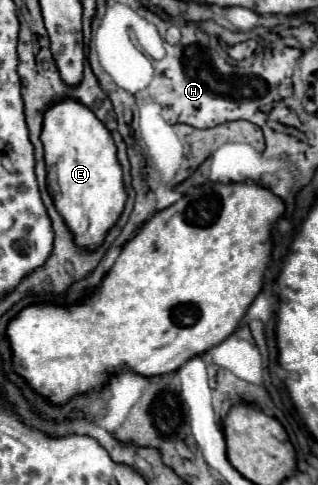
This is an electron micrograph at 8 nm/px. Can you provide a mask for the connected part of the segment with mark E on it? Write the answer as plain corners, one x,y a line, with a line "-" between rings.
65,99
57,105
53,105
45,113
43,121
43,133
41,141
45,147
45,165
47,165
47,189
51,191
53,203
59,211
59,215
65,219
65,225
69,231
73,231
73,241
83,251
95,251
103,241
107,231
117,223
123,205
125,205
125,189
123,189
123,171
117,161
117,147
111,139
111,133
107,127
81,103
73,99

